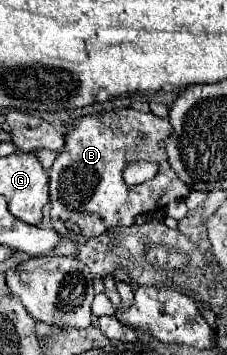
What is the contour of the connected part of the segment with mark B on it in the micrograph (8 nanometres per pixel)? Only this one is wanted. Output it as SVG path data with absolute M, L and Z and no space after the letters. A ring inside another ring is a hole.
M135 109L109 111L77 119L73 129L67 133L65 149L59 153L49 171L51 217L61 221L77 221L83 213L93 213L99 215L109 229L117 229L133 225L135 217L141 213L161 209L175 199L185 199L189 195L189 187L171 169L163 147L165 139L173 133L171 129L173 127L167 119ZM139 159L157 161L161 169L151 181L127 185L121 171L127 163Z

